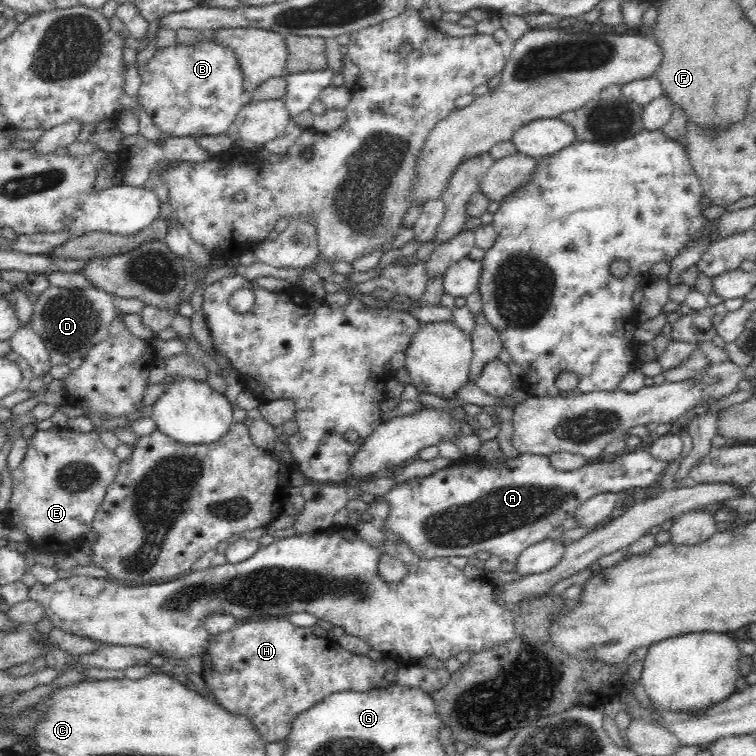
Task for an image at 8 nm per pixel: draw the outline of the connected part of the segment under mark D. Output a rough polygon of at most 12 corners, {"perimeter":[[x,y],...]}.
{"perimeter":[[49,286],[32,328],[51,367],[84,358],[118,311],[96,287]]}

